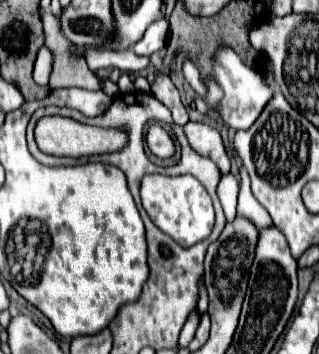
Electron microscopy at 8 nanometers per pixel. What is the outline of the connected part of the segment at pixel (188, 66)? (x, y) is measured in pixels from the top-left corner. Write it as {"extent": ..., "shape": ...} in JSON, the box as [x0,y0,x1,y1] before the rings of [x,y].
{"extent":[183,60,205,96],"shape":[[[185,60],[183,62],[183,76],[185,76],[185,80],[193,86],[193,90],[199,96],[205,96],[205,86],[203,86],[203,82],[199,78],[199,70],[197,70],[197,66],[191,60]]]}

